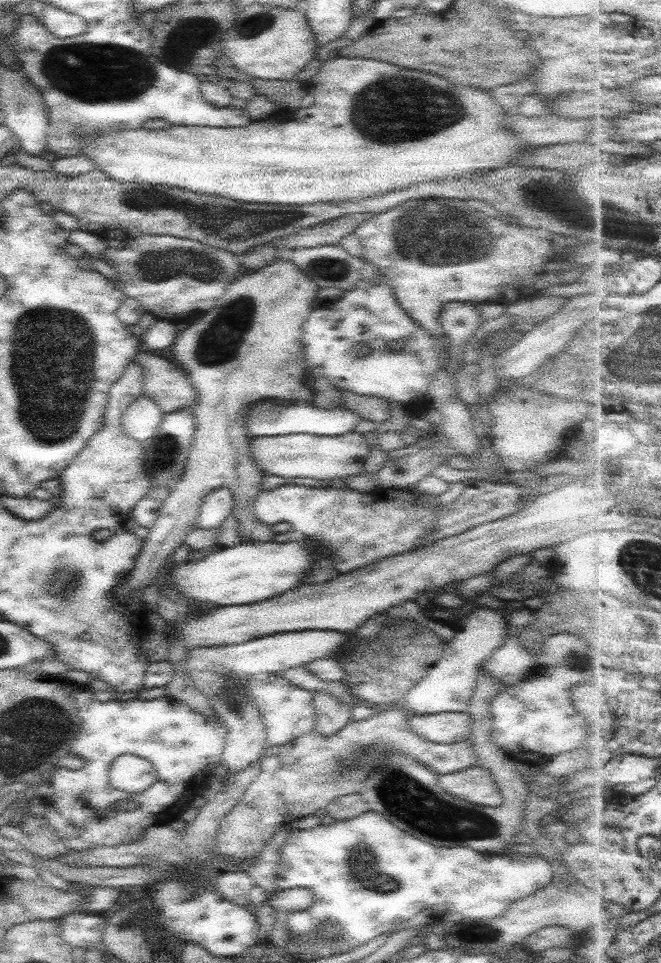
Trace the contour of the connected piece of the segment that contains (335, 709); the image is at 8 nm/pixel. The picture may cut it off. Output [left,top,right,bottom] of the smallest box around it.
[313,690,352,737]

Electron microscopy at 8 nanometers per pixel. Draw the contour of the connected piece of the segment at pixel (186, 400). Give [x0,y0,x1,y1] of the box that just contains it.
[134,351,198,414]

